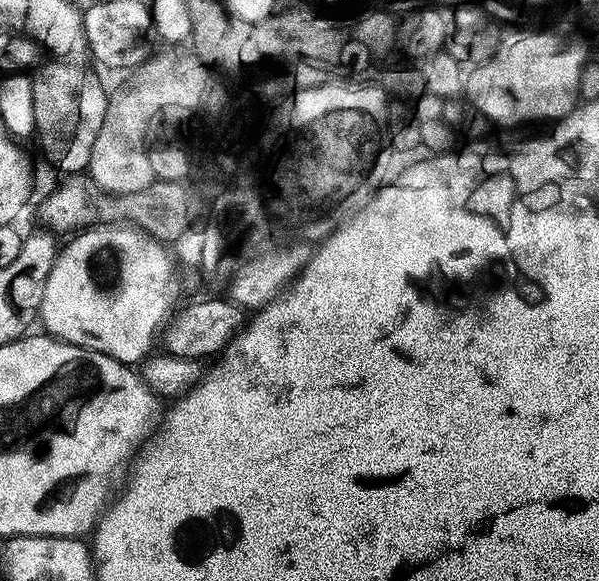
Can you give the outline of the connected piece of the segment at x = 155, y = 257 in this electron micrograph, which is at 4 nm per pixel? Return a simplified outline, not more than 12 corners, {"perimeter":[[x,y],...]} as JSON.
{"perimeter":[[120,221],[57,250],[38,319],[140,365],[181,302],[161,240]]}

